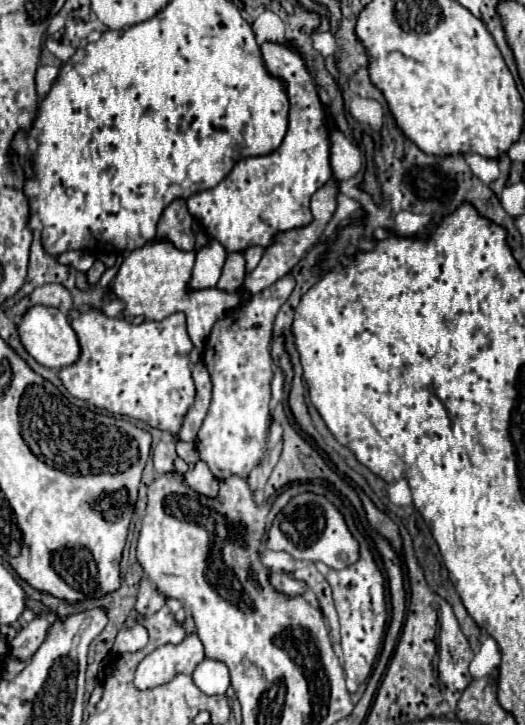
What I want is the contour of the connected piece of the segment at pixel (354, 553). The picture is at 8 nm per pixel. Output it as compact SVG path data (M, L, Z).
M317 493L295 495L273 521L268 532L267 549L287 551L291 557L301 561L321 561L331 569L345 569L359 561L359 543L351 535L339 509L325 497Z

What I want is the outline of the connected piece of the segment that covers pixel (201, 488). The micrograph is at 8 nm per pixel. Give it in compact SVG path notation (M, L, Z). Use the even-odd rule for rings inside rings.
M199 461L199 464L187 471L183 475L183 481L187 487L191 487L193 491L197 491L199 495L205 495L209 499L217 497L217 493L219 493L219 481L215 479L215 475L209 471L203 461Z

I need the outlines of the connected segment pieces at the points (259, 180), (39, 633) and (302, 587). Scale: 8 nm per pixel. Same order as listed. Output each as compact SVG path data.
M267 41L261 45L261 53L269 73L285 81L291 103L289 129L281 147L271 155L237 161L231 173L217 187L187 199L189 213L199 221L203 231L219 241L227 251L245 251L253 245L269 247L275 243L275 233L299 229L311 223L309 199L333 177L329 163L331 131L325 123L315 77L305 59L289 43Z
M37 613L35 619L31 619L11 641L11 657L21 659L21 661L29 659L39 649L39 643L43 643L47 629L49 629L47 615Z
M269 571L269 583L271 583L279 593L283 593L283 595L287 595L287 597L303 595L303 593L307 591L307 583L295 579L295 577L289 575L289 573Z

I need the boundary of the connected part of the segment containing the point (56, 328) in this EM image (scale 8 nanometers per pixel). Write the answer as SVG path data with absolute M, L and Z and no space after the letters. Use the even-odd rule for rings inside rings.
M45 305L29 307L27 313L21 317L21 321L17 323L17 331L19 331L21 345L25 347L25 351L41 365L59 369L59 367L75 363L75 359L79 357L77 335L69 325L67 315L63 311L59 311L57 307L45 307Z

